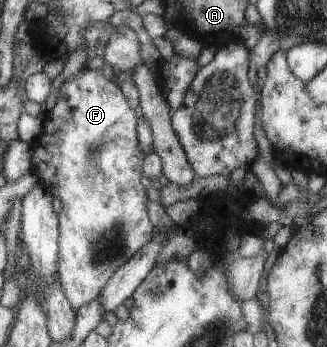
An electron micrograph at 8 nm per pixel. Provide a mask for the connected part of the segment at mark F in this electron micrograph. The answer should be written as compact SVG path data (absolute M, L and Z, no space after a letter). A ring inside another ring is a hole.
M83 68L79 71L79 74L69 78L62 84L62 87L58 92L58 101L56 105L47 115L44 117L43 132L35 142L33 146L33 162L31 162L32 173L37 174L43 183L48 183L52 189L55 197L58 197L62 202L62 213L60 216L60 230L61 238L59 238L59 244L61 244L61 260L59 260L59 274L61 274L61 284L67 300L71 302L71 308L75 314L79 314L79 310L83 306L89 306L91 302L95 302L101 295L101 292L105 289L105 286L111 281L113 274L117 273L117 270L121 269L132 260L147 244L153 242L155 238L156 227L153 226L152 219L149 216L148 210L148 198L147 190L143 186L144 163L149 152L141 148L139 144L139 132L138 132L139 118L135 114L131 104L128 102L127 96L124 91L118 86L115 80L109 80L101 70L90 70Z

